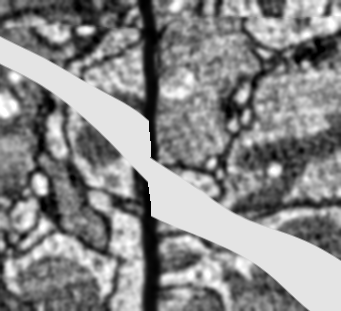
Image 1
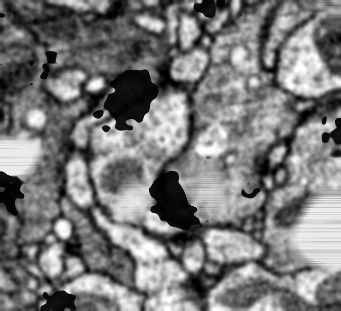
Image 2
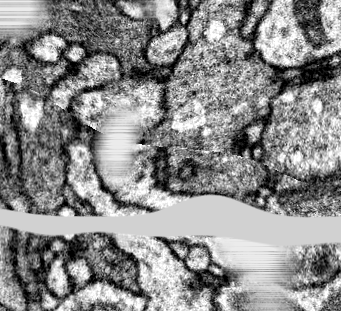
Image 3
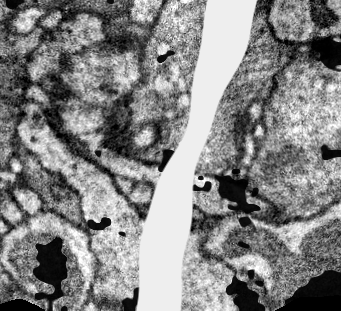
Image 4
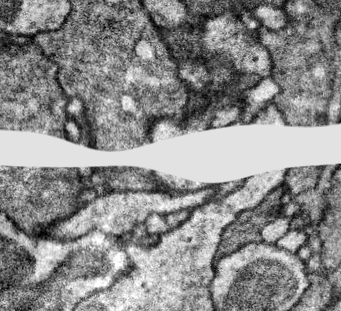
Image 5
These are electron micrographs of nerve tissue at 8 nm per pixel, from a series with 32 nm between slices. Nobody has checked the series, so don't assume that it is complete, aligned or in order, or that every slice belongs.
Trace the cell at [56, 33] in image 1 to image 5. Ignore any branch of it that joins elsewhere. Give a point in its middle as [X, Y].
[275, 19]

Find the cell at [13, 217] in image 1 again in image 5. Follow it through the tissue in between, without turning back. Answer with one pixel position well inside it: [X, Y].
[291, 241]

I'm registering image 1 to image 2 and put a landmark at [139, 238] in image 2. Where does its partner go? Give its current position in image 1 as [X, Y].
[115, 206]

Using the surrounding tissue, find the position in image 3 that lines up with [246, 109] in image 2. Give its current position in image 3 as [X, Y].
[223, 85]

